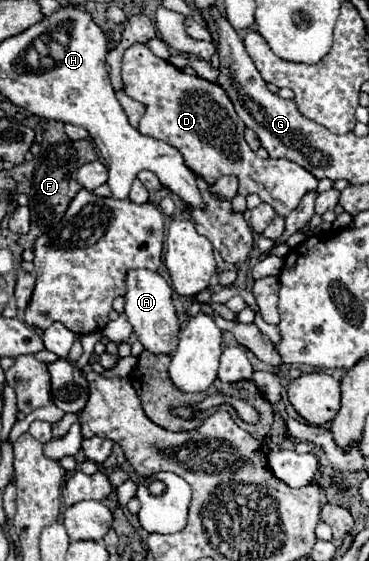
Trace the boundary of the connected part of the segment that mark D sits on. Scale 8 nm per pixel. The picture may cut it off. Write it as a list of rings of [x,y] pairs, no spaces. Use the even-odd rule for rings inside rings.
[[[134,44],[124,52],[122,80],[124,80],[124,92],[130,98],[134,98],[146,106],[146,114],[142,116],[138,130],[144,136],[152,136],[152,138],[162,140],[162,142],[174,146],[176,150],[180,150],[184,164],[190,170],[194,170],[196,174],[200,174],[204,180],[210,180],[210,184],[214,184],[220,176],[234,174],[234,176],[238,176],[238,194],[248,196],[248,194],[256,192],[266,204],[270,204],[276,210],[278,216],[288,216],[300,204],[300,200],[306,192],[316,190],[318,180],[308,170],[298,166],[296,162],[272,160],[272,158],[262,160],[250,150],[250,146],[244,140],[244,122],[234,112],[234,106],[232,106],[226,90],[222,86],[218,86],[216,82],[208,82],[200,76],[190,76],[190,74],[178,70],[170,62],[154,56],[144,44]]]

